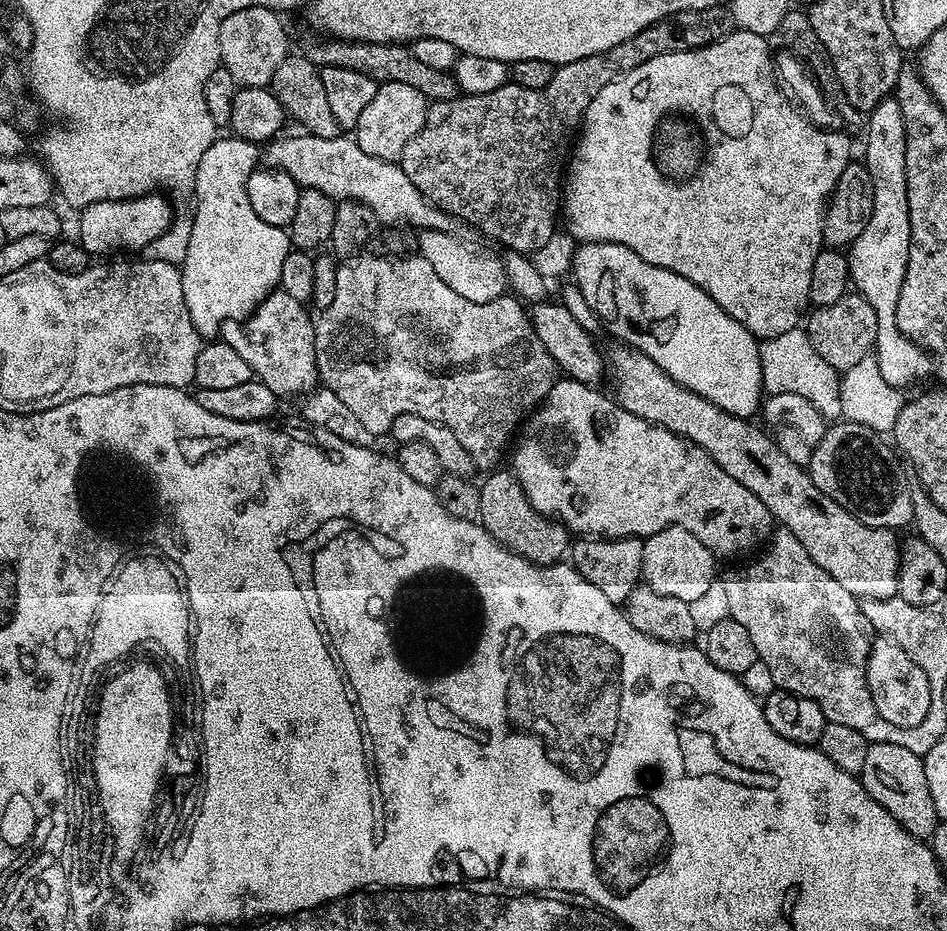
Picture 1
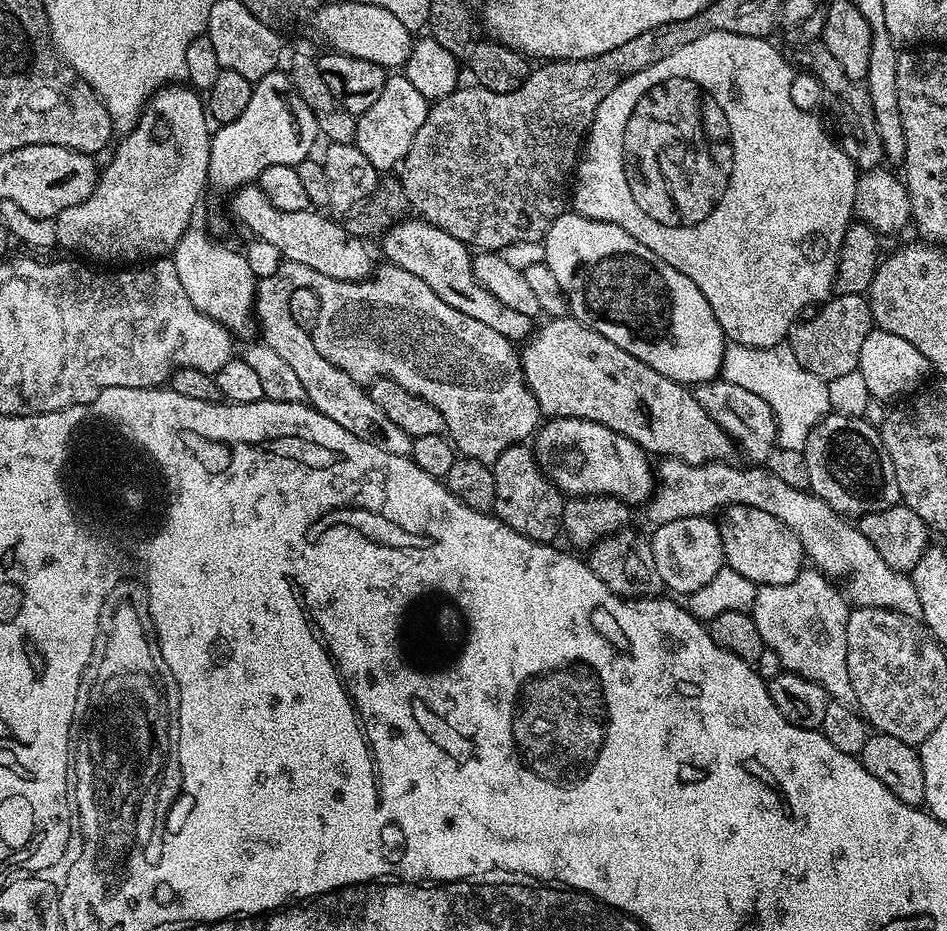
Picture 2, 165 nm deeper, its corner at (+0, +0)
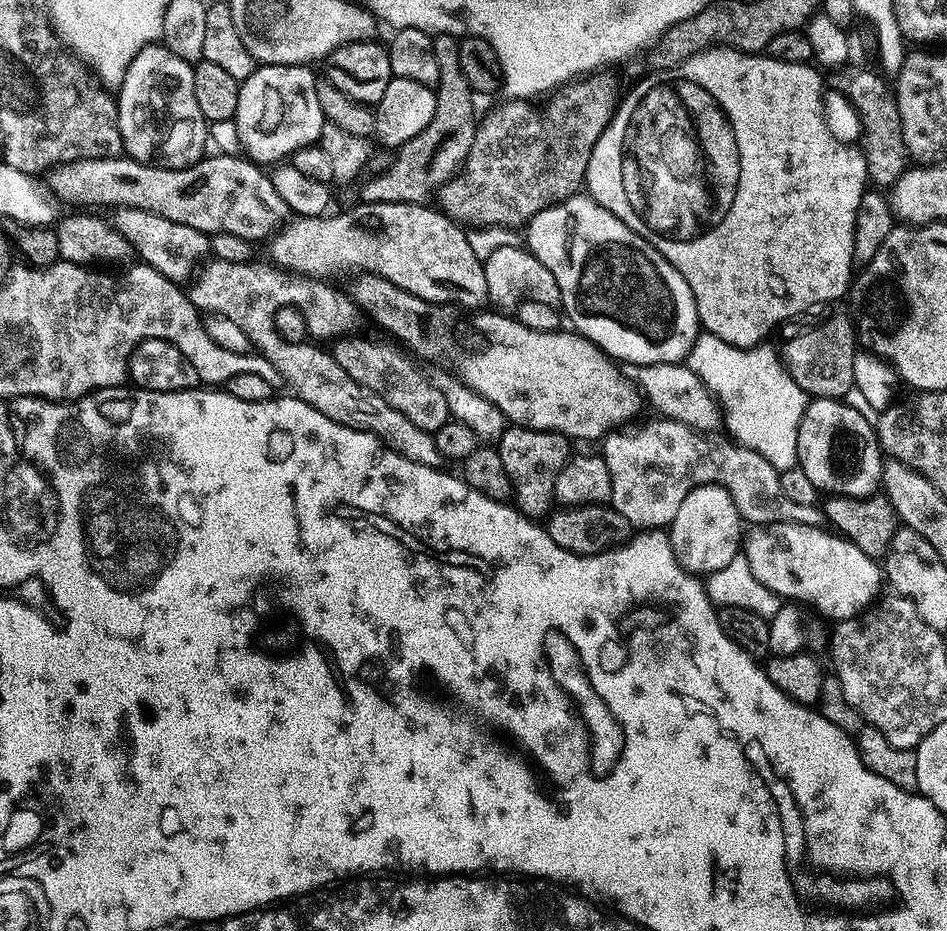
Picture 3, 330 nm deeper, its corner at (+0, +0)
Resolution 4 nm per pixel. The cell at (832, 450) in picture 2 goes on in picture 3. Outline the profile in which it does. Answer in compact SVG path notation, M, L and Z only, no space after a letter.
M809 399L798 426L797 465L806 470L810 482L814 482L821 493L861 498L875 496L884 473L882 449L875 427L843 399L832 399Z

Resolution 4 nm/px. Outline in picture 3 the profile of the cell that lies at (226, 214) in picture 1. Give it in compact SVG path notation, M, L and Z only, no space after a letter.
M265 64L241 83L234 121L247 159L261 166L272 166L291 157L299 148L319 141L326 121L322 106L318 106L318 76L312 71L307 64Z

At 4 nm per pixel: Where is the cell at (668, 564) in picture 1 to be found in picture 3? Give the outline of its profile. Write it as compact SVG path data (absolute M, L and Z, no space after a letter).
M717 484L698 486L686 494L678 514L674 514L666 531L676 561L693 574L707 574L722 570L742 552L742 521L738 506L725 488Z

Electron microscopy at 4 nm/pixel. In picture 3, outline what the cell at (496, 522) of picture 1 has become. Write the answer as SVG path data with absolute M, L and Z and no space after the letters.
M508 426L501 434L498 451L502 466L506 466L506 475L512 483L512 500L516 509L528 519L540 522L553 511L556 504L554 482L558 482L562 466L570 459L568 444L570 445L569 437L563 436L561 432Z

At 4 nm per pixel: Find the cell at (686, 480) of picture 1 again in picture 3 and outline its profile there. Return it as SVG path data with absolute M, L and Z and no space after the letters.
M758 524L747 529L742 540L742 554L746 562L750 562L754 578L758 578L758 582L762 582L775 596L788 602L809 604L830 622L837 622L860 614L881 595L882 568L873 557L862 554L854 542L822 529L815 524Z

